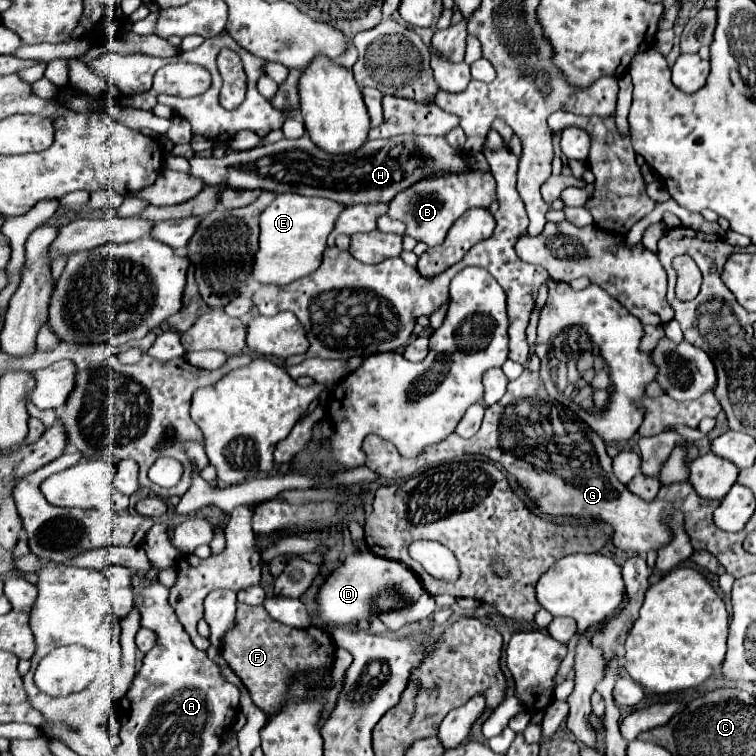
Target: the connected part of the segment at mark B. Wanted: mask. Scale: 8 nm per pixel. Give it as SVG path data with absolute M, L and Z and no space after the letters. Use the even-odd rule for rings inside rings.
M470 171L470 173L454 173L454 175L434 175L432 179L424 179L414 187L396 195L390 203L388 215L392 219L400 219L406 223L406 235L416 241L426 243L428 247L436 247L444 241L452 223L472 207L490 207L496 199L496 181L490 173Z

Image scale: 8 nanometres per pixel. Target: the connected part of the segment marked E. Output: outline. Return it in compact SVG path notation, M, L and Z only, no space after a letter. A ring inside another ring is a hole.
M280 193L260 217L260 247L256 251L252 279L258 283L288 285L316 271L322 263L326 239L344 209L344 205L324 197Z

